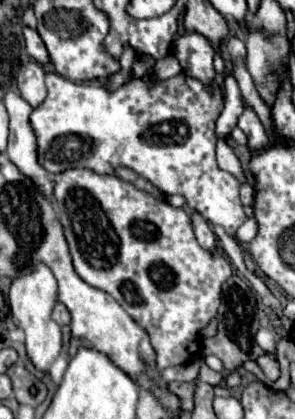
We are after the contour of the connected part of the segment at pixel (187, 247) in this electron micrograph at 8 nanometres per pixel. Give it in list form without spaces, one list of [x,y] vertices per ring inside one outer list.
[[[66,169],[54,175],[54,201],[76,273],[88,285],[110,293],[150,335],[150,343],[156,351],[156,367],[162,371],[170,365],[182,365],[198,357],[198,333],[216,317],[222,283],[232,275],[232,265],[218,249],[208,251],[198,245],[190,215],[184,209],[176,209],[166,201],[134,189],[114,175],[98,175],[90,169]]]

